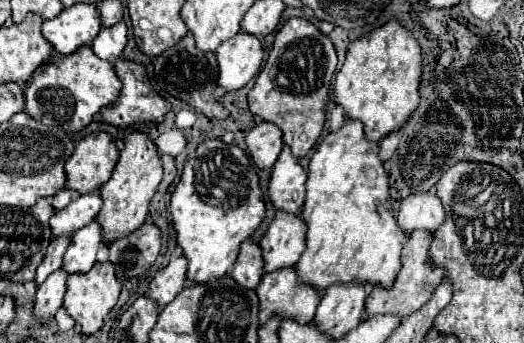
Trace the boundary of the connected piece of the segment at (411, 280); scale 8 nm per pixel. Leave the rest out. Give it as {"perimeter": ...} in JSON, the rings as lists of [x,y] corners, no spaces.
{"perimeter":[[[415,231],[409,237],[409,243],[405,243],[405,251],[401,253],[401,271],[397,273],[397,279],[393,283],[391,289],[379,289],[375,287],[367,299],[365,299],[365,317],[369,319],[369,315],[397,315],[399,319],[413,315],[415,311],[419,311],[431,297],[435,287],[439,287],[439,283],[443,281],[443,269],[435,267],[429,263],[427,259],[427,251],[431,245],[431,235],[427,231]]]}

